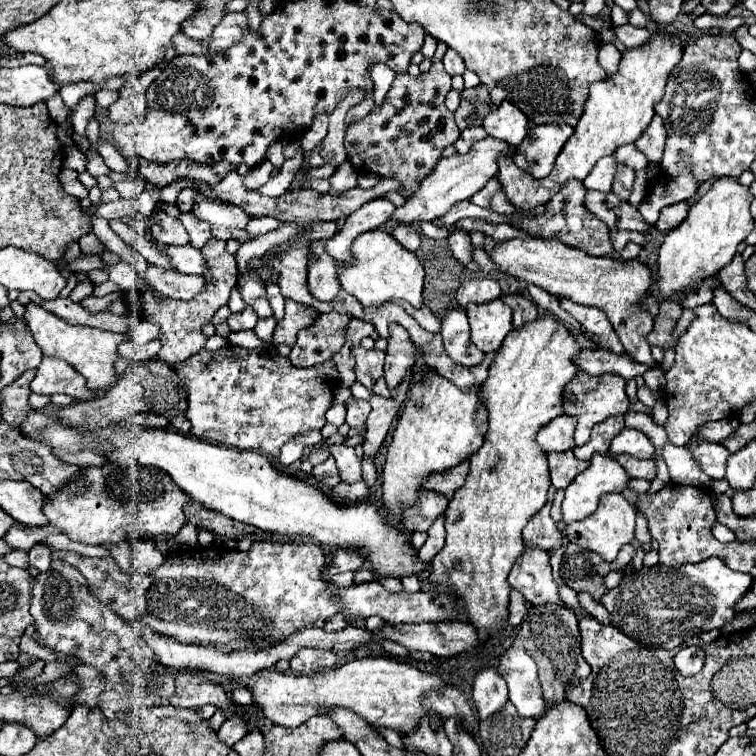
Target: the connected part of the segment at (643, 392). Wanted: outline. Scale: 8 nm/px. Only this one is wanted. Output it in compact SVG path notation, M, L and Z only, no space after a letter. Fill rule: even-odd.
M643 386L643 388L639 388L639 394L637 394L637 398L639 398L639 401L647 409L649 409L649 412L651 412L655 402L658 399L658 395L652 390L649 390L647 386Z

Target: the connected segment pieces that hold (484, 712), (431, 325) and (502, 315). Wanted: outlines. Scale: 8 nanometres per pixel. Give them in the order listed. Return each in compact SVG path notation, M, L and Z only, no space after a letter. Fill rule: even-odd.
M497 666L483 668L473 682L473 702L477 706L479 718L487 718L501 710L507 702L507 682L499 676Z
M392 299L391 302L403 307L404 310L410 316L412 316L418 322L418 324L425 330L432 333L440 332L441 320L428 306L423 305L419 309L415 309L408 302L404 300Z
M501 298L487 304L469 304L467 308L471 324L471 340L483 352L499 350L503 338L513 330L511 308Z

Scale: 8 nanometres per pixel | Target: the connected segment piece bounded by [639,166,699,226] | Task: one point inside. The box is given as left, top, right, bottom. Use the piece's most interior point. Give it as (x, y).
(664, 190)

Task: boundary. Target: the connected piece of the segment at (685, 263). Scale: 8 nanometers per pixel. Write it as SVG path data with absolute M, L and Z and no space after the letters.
M719 178L713 186L697 198L689 208L689 216L665 236L665 242L659 250L659 282L657 290L651 298L647 298L647 310L657 314L659 304L669 296L681 292L683 286L689 286L695 280L703 280L711 274L717 274L723 266L727 266L737 254L739 242L743 242L753 230L753 218L749 212L749 204L753 194L749 186L737 182L737 178Z

